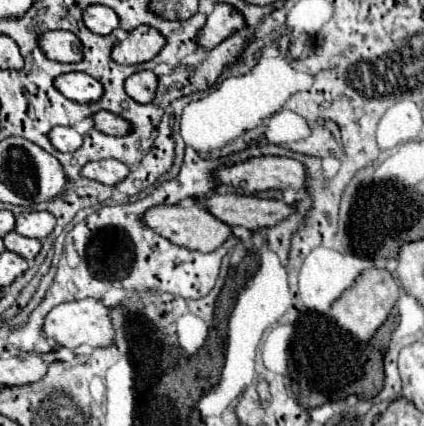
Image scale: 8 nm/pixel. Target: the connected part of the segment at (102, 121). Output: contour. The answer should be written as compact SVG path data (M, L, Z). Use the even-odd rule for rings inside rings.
M105 110L97 112L93 116L93 122L95 122L95 128L101 130L101 132L105 132L105 134L125 136L125 134L131 132L131 124L125 118L117 116L117 114L111 114L111 112L105 112Z

